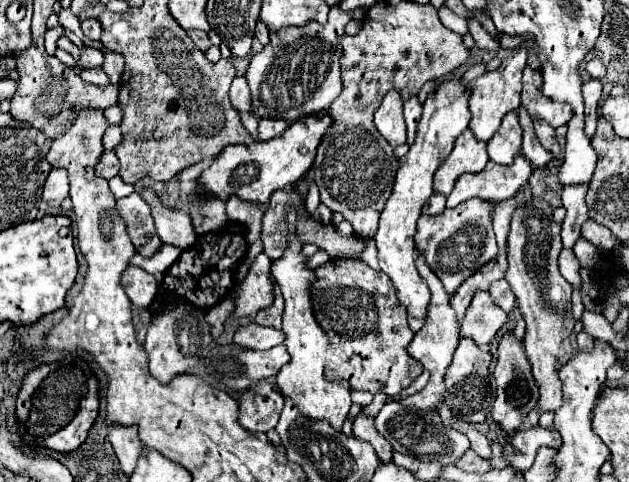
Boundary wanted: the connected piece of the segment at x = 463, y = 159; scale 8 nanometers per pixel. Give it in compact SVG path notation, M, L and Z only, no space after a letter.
M464 130L456 138L452 154L442 162L442 166L434 174L434 192L448 196L462 174L482 170L486 162L488 162L486 144L476 140L470 130Z

